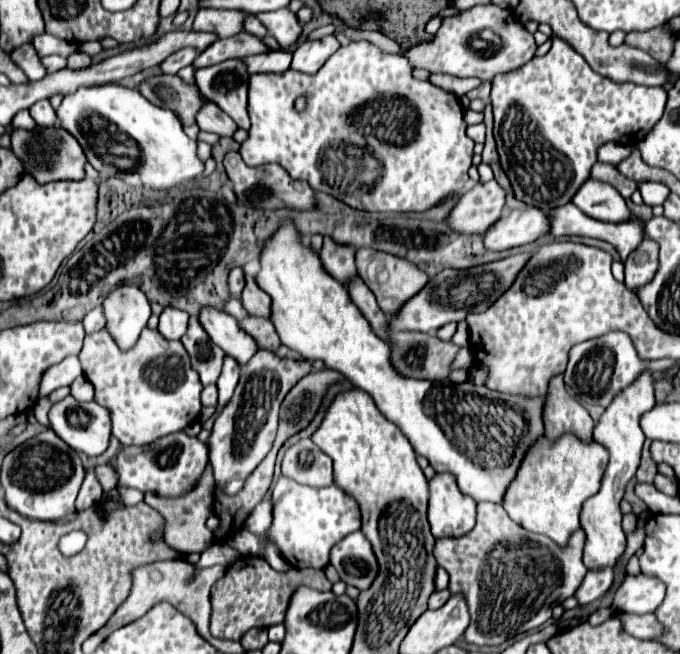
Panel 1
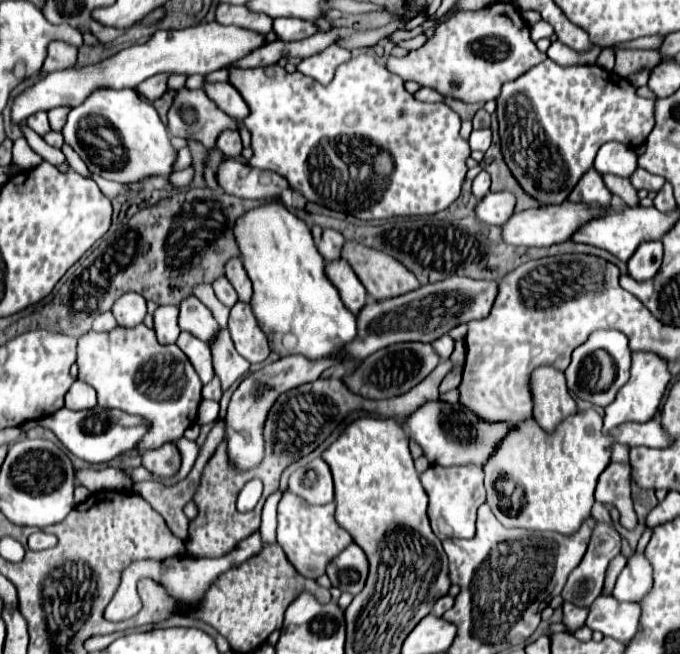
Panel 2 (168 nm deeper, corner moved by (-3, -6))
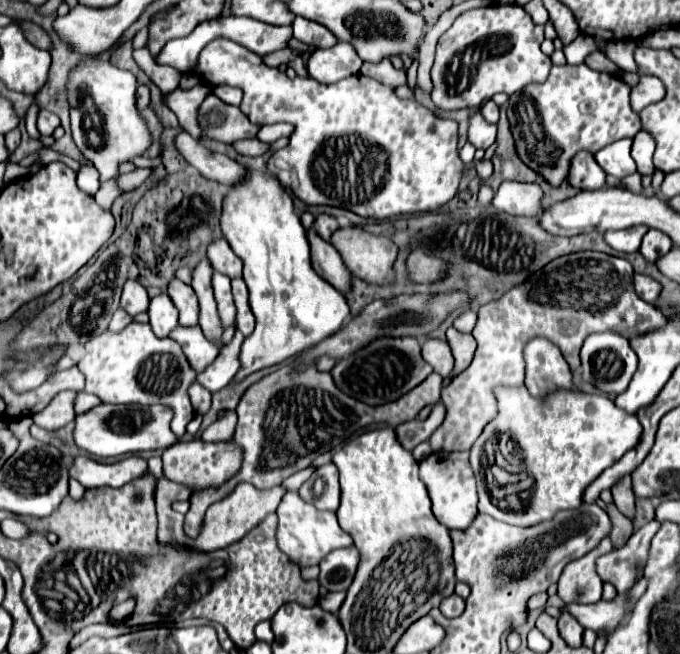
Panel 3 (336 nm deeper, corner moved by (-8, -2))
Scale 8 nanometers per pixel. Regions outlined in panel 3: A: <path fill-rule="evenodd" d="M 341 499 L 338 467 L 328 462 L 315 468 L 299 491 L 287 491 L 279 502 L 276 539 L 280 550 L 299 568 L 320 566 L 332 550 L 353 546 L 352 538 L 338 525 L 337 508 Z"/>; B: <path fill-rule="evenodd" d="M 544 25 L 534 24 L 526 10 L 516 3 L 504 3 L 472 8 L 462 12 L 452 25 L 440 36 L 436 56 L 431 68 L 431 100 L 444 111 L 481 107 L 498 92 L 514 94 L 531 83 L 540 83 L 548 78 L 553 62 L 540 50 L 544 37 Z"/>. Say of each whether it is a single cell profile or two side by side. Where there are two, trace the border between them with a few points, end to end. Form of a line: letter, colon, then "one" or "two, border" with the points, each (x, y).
A: two, border (299, 491), (298, 493), (306, 501), (320, 509), (328, 509), (335, 512)
B: one

